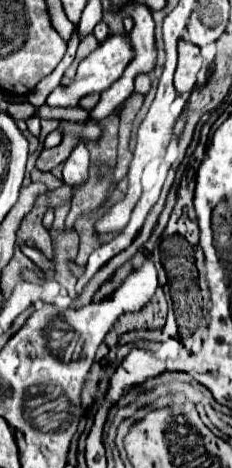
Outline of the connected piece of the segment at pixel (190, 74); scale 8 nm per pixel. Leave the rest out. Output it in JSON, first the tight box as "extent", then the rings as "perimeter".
{"extent":[175,42,203,94],"perimeter":[[[179,42],[179,64],[175,70],[175,90],[177,94],[191,92],[197,84],[197,74],[203,68],[203,56],[195,44]]]}

